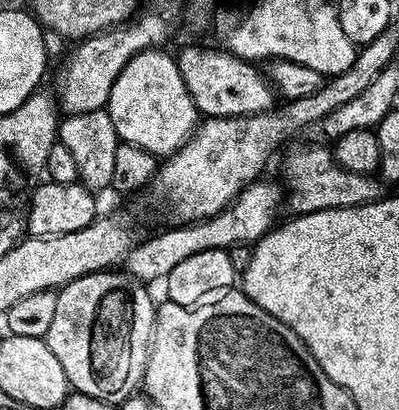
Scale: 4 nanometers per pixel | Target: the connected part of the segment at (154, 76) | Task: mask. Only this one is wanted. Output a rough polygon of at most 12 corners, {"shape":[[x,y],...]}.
{"shape":[[153,48],[118,72],[106,107],[120,141],[157,158],[198,125],[176,59]]}

